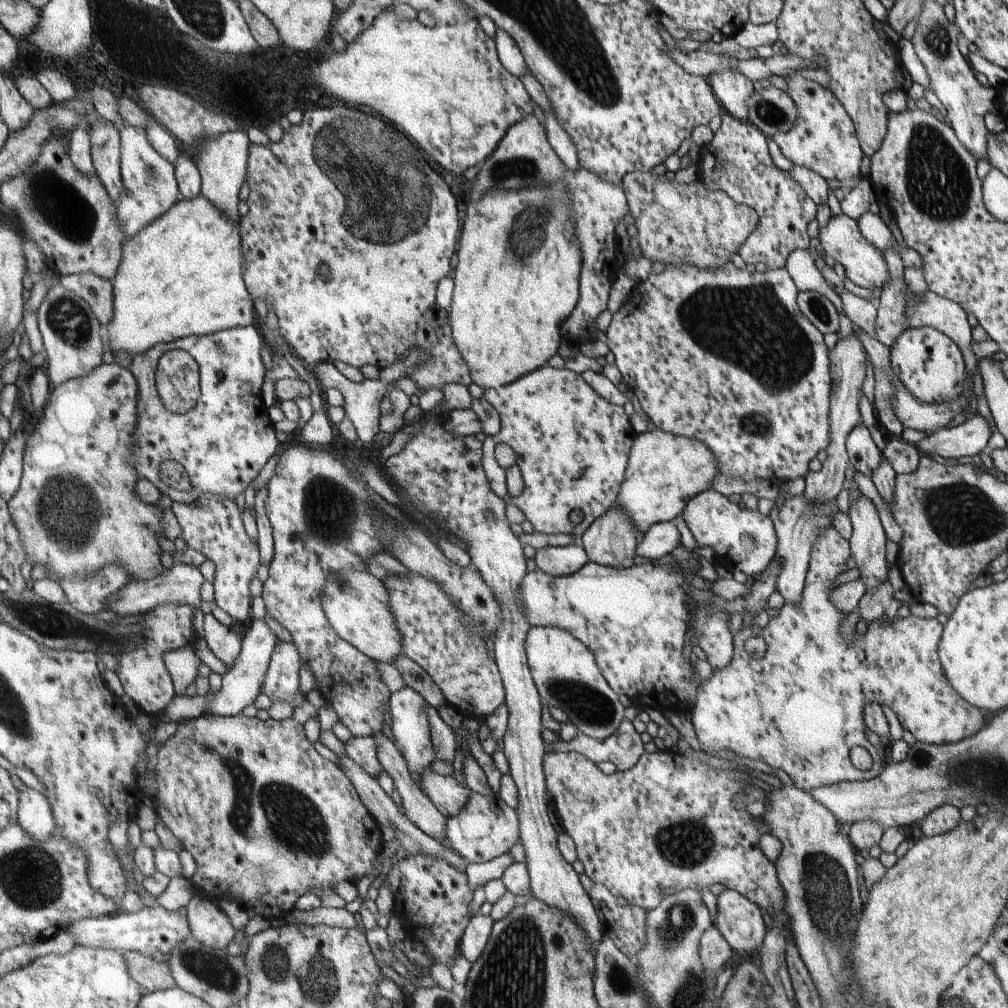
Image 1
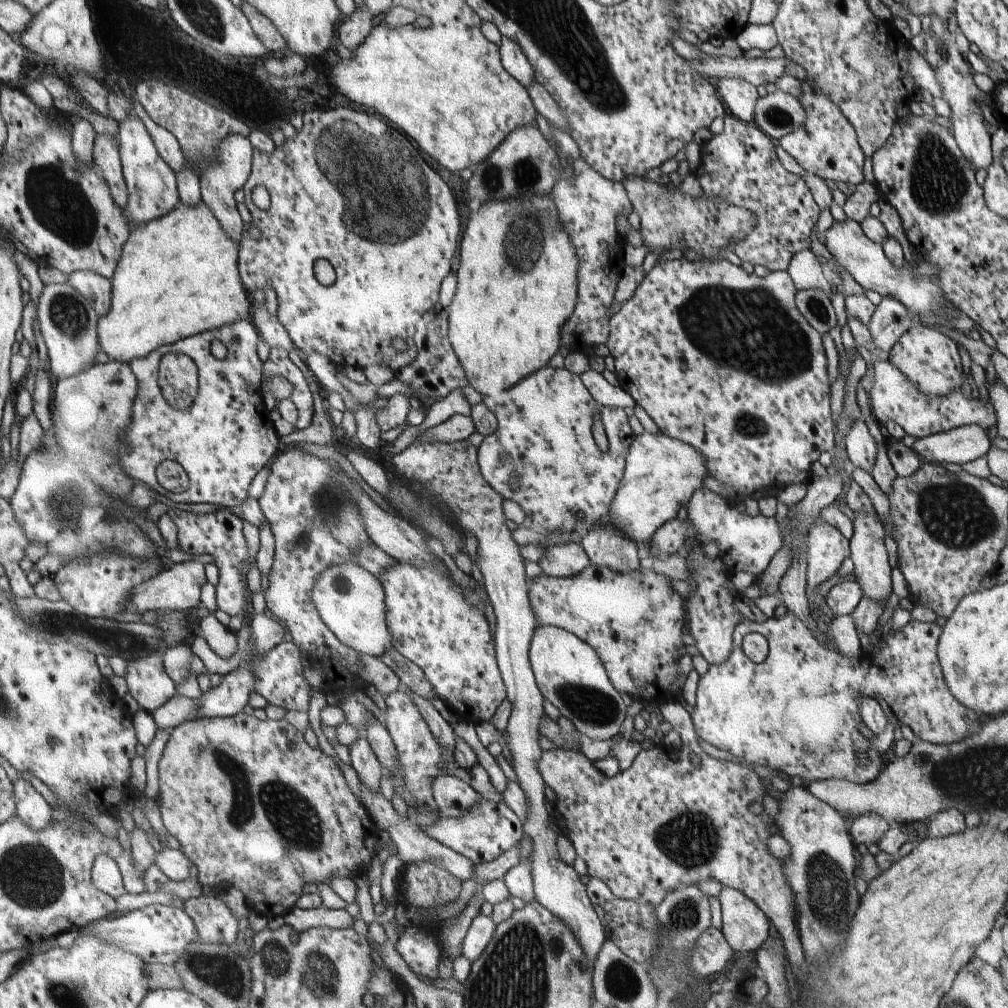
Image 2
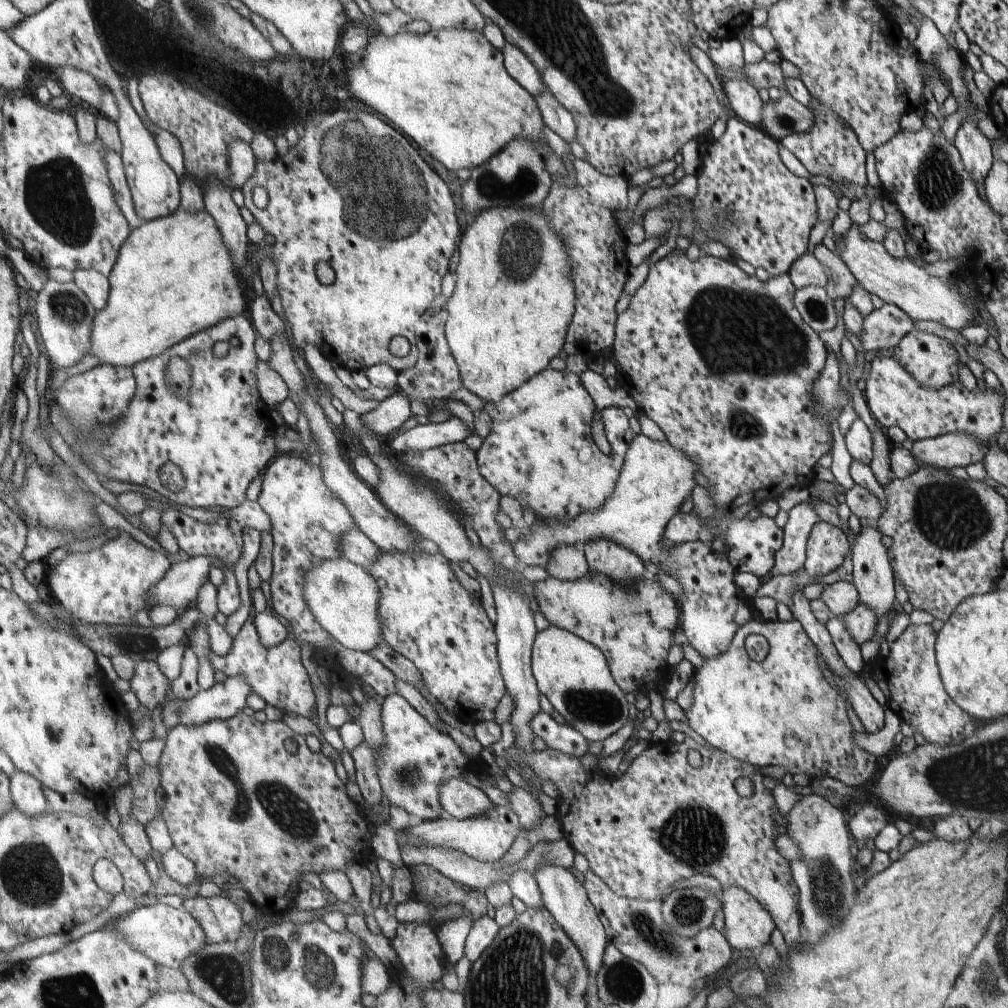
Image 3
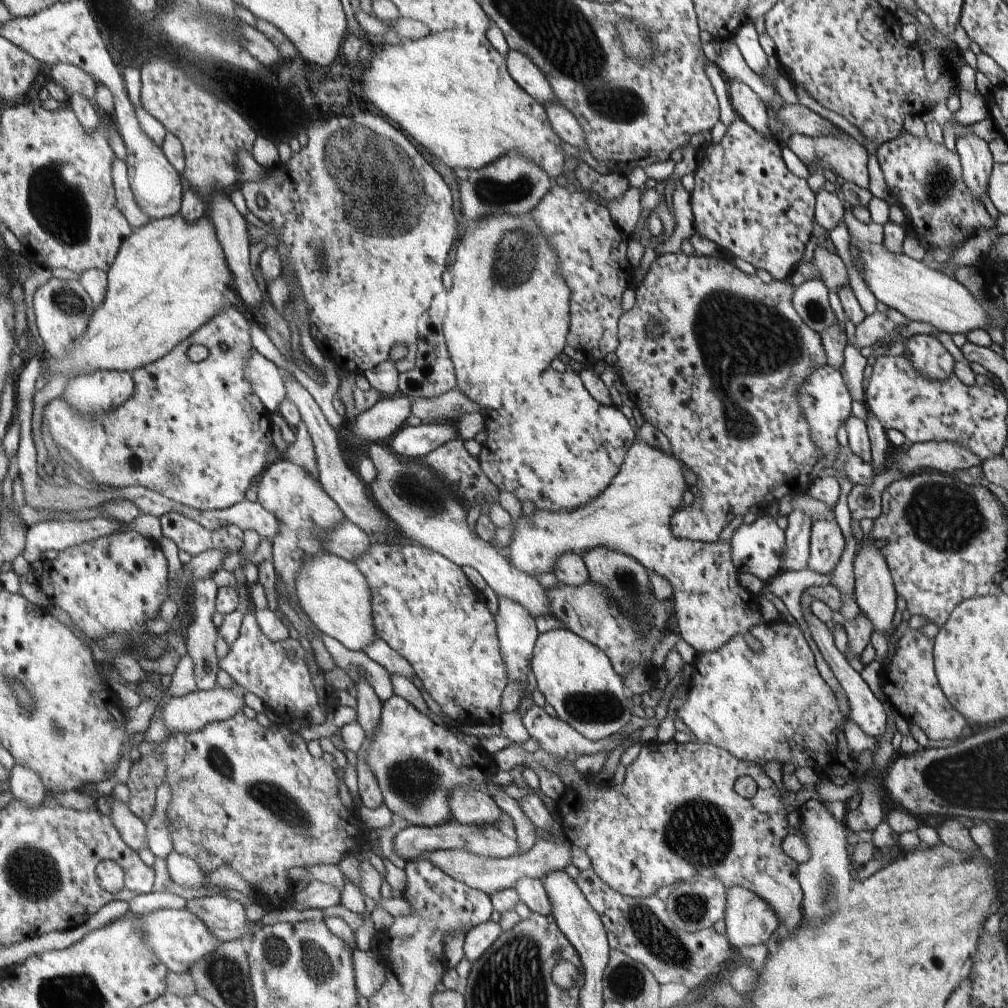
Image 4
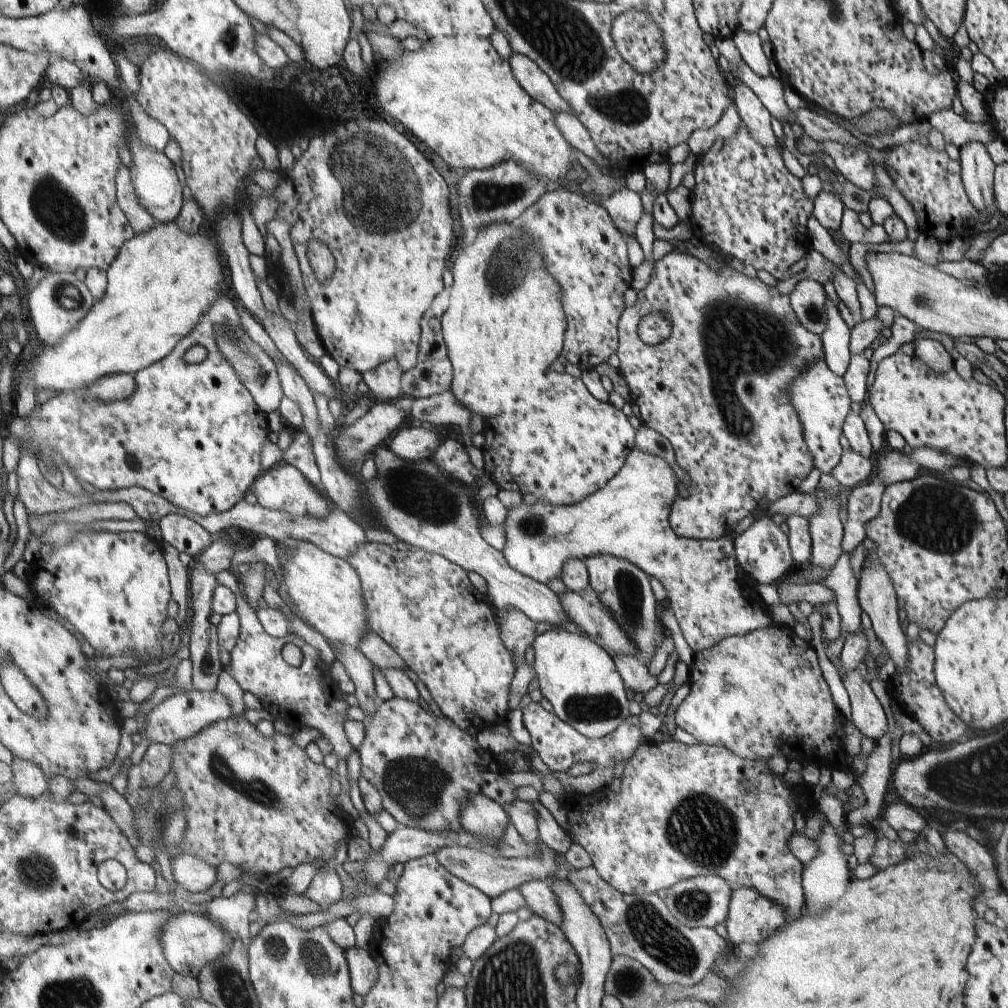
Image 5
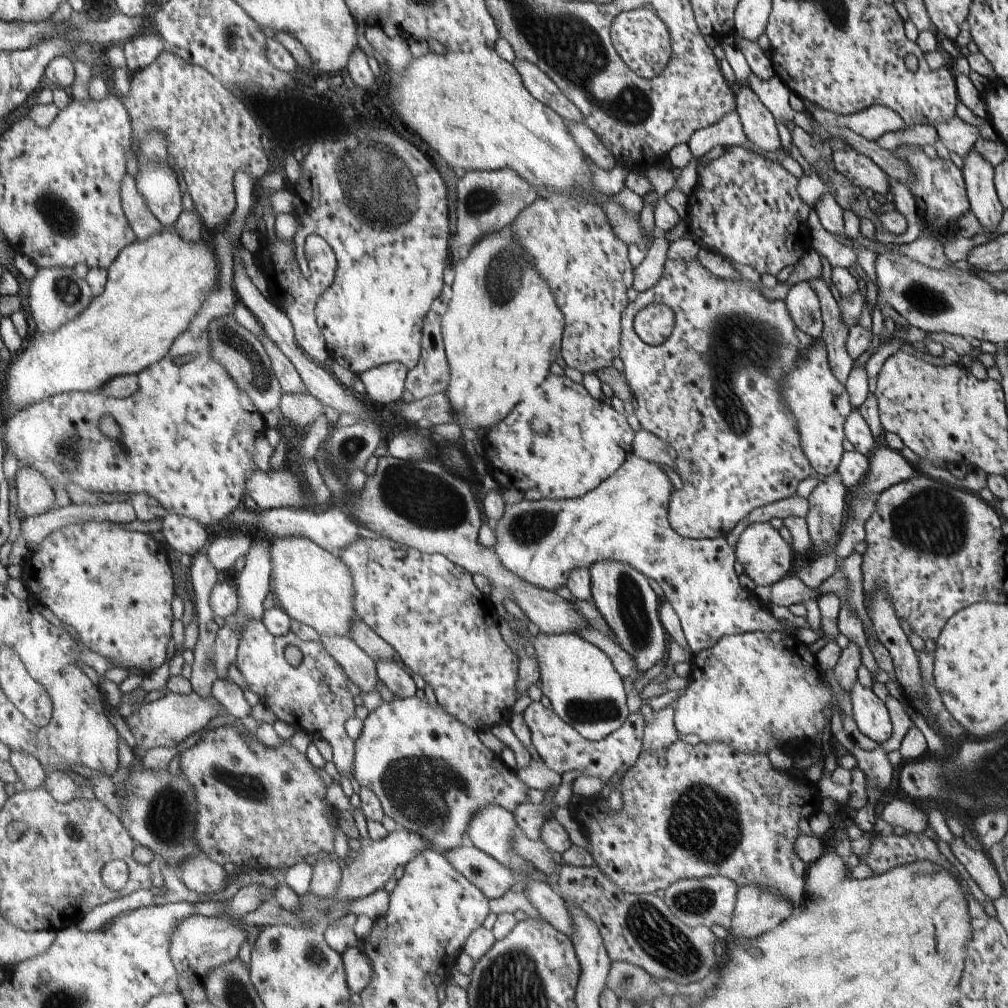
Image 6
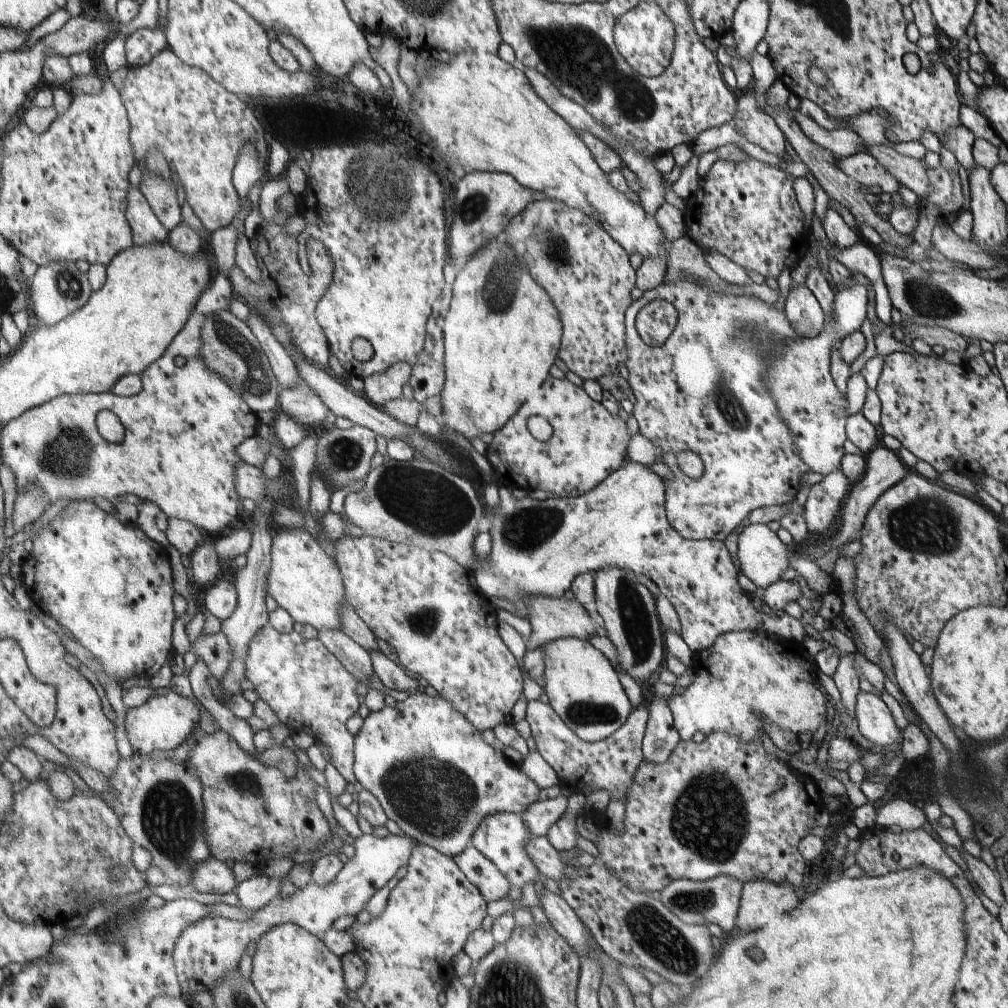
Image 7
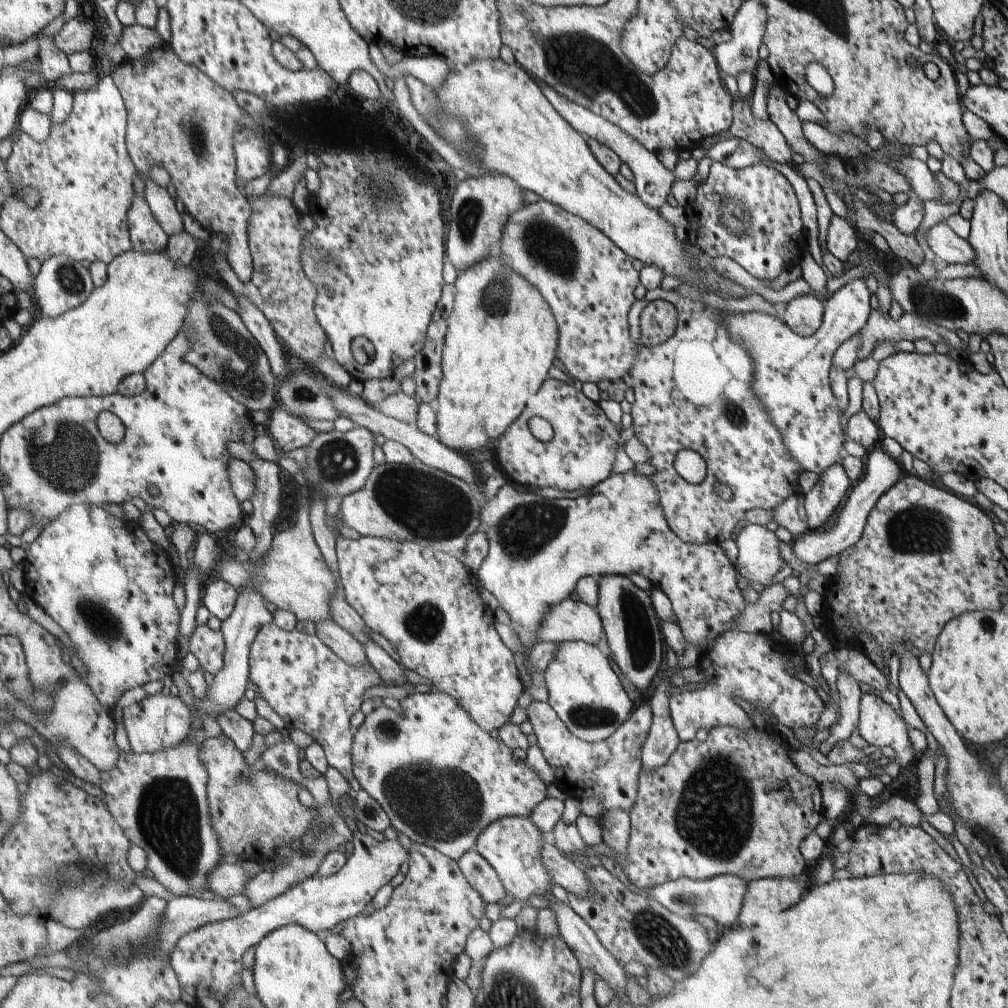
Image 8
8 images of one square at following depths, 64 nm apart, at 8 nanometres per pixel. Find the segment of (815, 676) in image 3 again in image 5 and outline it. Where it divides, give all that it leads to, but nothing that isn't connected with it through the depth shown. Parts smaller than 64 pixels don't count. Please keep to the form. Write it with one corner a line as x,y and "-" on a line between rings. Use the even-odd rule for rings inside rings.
772,625
769,628
757,629
746,635
730,636
727,639
723,639
719,644
716,644
716,647
696,653
694,661
690,664
689,670
689,681
687,682
686,688
682,691
683,702
680,703
675,710
676,727
690,733
698,740
699,744
721,745
730,749
731,752
734,752
737,756
748,759
767,760
775,755
783,754
787,757
786,759
789,762
794,761
796,756
800,756
800,754
788,753
788,749
786,748
789,748
789,745
791,744
805,749
805,753
802,754
802,756
806,756
806,759
802,762
806,761
810,764
815,764
818,767
825,765
825,767
827,766
831,771
836,769
854,772
852,764
847,764
845,760
846,752
844,750
844,742
840,736
836,734
837,731
835,725
836,722
839,721
836,719
839,718
841,720
842,716
839,714
837,707
833,702
829,687
823,678
823,673
821,672
818,663
817,653
809,642
806,642
806,640
797,636
794,629
780,625

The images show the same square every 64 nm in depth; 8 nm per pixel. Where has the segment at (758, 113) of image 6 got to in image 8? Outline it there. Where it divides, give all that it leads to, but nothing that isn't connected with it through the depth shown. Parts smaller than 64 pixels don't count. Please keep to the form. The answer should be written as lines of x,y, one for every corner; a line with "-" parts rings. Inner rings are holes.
745,100
735,103
734,124
727,132
727,136
749,141
770,161
792,164
793,151
788,147
782,132
770,120
754,119
750,104

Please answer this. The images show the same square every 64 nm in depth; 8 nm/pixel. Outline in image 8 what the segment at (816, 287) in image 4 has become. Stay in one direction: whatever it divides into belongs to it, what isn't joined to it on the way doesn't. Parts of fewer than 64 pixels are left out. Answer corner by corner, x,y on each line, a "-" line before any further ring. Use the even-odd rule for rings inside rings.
812,295
794,298
786,304
783,320
797,337
813,336
822,325
824,304

